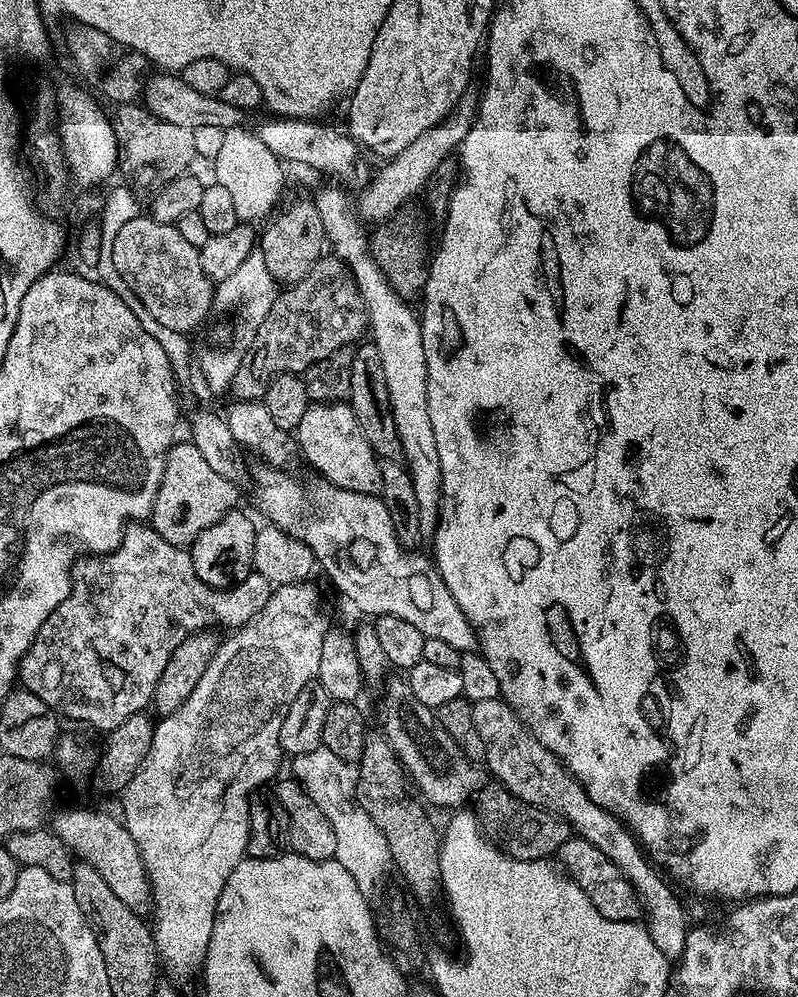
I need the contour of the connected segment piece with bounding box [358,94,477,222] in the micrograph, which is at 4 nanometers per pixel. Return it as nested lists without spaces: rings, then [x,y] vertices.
[[[471,95],[461,96],[454,111],[447,120],[441,120],[426,134],[414,138],[406,150],[402,150],[397,156],[391,157],[388,164],[380,173],[373,175],[369,179],[368,185],[359,193],[360,206],[358,204],[358,215],[361,221],[376,220],[375,222],[388,222],[397,215],[396,212],[412,195],[419,193],[423,189],[430,174],[438,167],[438,162],[442,162],[447,156],[453,155],[463,144],[466,134],[472,128],[472,122],[476,118],[477,101],[471,100]]]

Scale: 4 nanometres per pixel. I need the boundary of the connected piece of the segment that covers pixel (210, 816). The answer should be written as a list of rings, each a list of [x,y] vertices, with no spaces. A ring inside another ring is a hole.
[[[312,582],[303,584],[281,584],[273,591],[270,602],[262,611],[243,628],[233,631],[228,641],[217,647],[212,660],[206,666],[206,674],[194,686],[194,694],[182,702],[182,706],[174,714],[163,717],[155,725],[156,733],[150,746],[150,754],[146,754],[146,762],[130,778],[130,782],[124,787],[122,799],[124,799],[124,813],[122,819],[124,825],[130,830],[130,838],[138,842],[138,850],[144,856],[144,865],[148,870],[148,880],[152,883],[152,902],[154,905],[154,935],[156,937],[156,951],[161,965],[168,967],[168,972],[177,981],[184,980],[187,976],[196,973],[203,967],[206,958],[206,950],[210,946],[210,934],[214,930],[214,918],[218,898],[222,894],[222,886],[226,886],[226,878],[234,874],[234,866],[246,858],[248,851],[248,831],[250,830],[250,810],[254,797],[261,791],[260,788],[268,779],[271,781],[277,775],[280,768],[282,753],[280,751],[280,731],[282,730],[282,718],[286,718],[286,710],[290,710],[292,703],[298,698],[298,694],[305,686],[316,680],[318,674],[318,662],[322,658],[322,638],[330,630],[328,616],[320,605],[320,592],[312,585]]]

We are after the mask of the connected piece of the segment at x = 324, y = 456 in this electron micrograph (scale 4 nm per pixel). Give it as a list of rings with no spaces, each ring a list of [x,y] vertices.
[[[337,402],[335,404],[313,403],[308,407],[302,420],[294,431],[294,439],[301,457],[308,459],[308,464],[328,483],[335,488],[345,488],[354,490],[358,494],[370,494],[371,496],[380,496],[382,490],[382,470],[380,469],[380,460],[375,450],[366,442],[366,434],[362,434],[362,426],[358,426],[358,418],[354,414],[351,403]]]

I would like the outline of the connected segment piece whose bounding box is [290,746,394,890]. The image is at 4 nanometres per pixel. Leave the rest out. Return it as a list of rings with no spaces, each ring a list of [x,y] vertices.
[[[321,746],[310,750],[310,754],[291,757],[290,764],[291,775],[303,784],[306,795],[316,803],[318,810],[322,810],[322,814],[326,814],[330,826],[334,826],[334,834],[338,838],[336,861],[350,870],[354,882],[358,882],[362,889],[371,890],[375,884],[382,883],[384,875],[393,871],[392,855],[386,838],[382,838],[370,814],[366,814],[366,810],[356,802],[356,781],[349,761],[338,758],[338,754]]]

